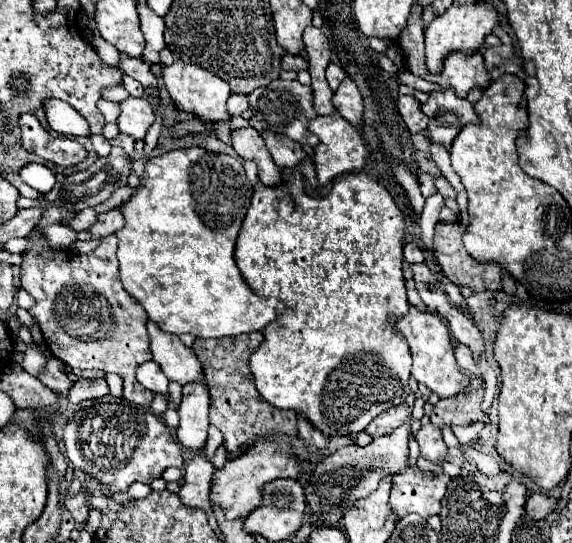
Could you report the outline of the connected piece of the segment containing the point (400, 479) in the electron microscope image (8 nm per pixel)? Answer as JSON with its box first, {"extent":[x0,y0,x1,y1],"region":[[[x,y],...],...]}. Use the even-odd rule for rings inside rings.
{"extent":[391,468,449,520],"region":[[[407,468],[391,478],[391,512],[397,520],[407,514],[419,514],[421,518],[435,516],[439,514],[447,484],[449,476],[445,472],[435,474],[435,478],[425,478],[419,468]]]}

